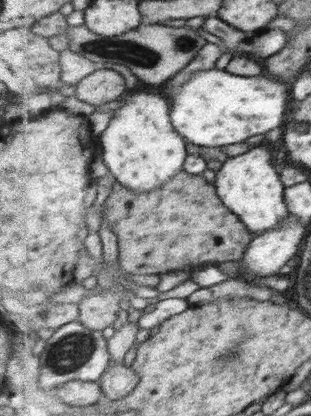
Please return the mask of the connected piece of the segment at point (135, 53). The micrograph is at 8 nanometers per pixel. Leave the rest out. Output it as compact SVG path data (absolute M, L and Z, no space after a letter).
M85 24L71 27L70 50L95 63L115 63L130 68L131 73L145 84L161 85L172 81L186 68L196 55L208 44L195 28L166 27L159 24L141 25L128 34L114 37L101 37L90 31Z

